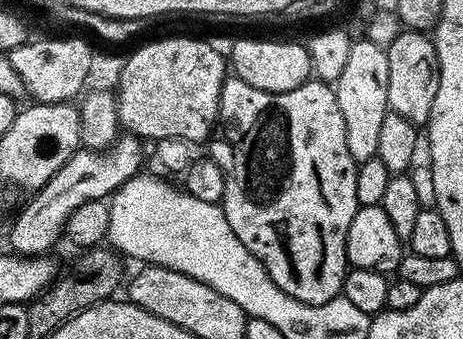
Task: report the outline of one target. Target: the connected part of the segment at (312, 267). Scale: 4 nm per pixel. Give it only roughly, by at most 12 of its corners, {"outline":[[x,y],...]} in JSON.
{"outline":[[225,78],[230,229],[290,297],[337,298],[360,206],[329,84]]}

